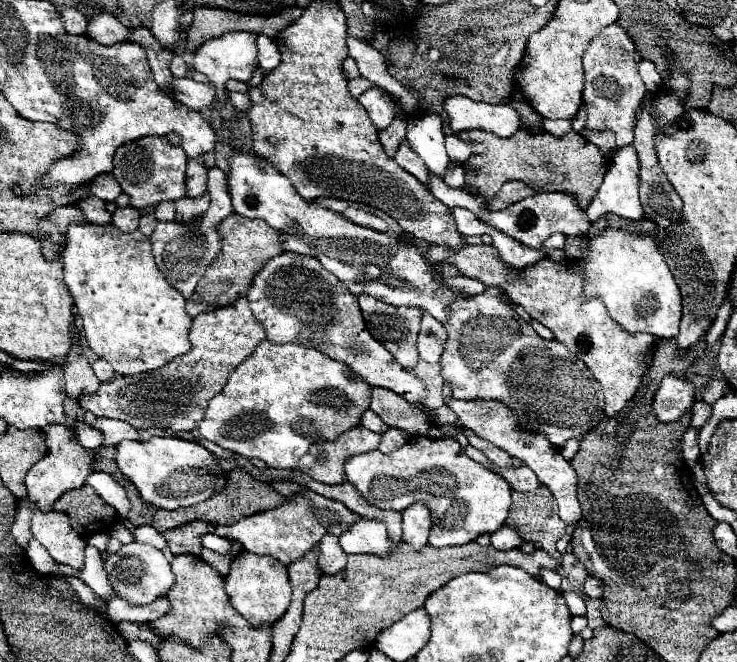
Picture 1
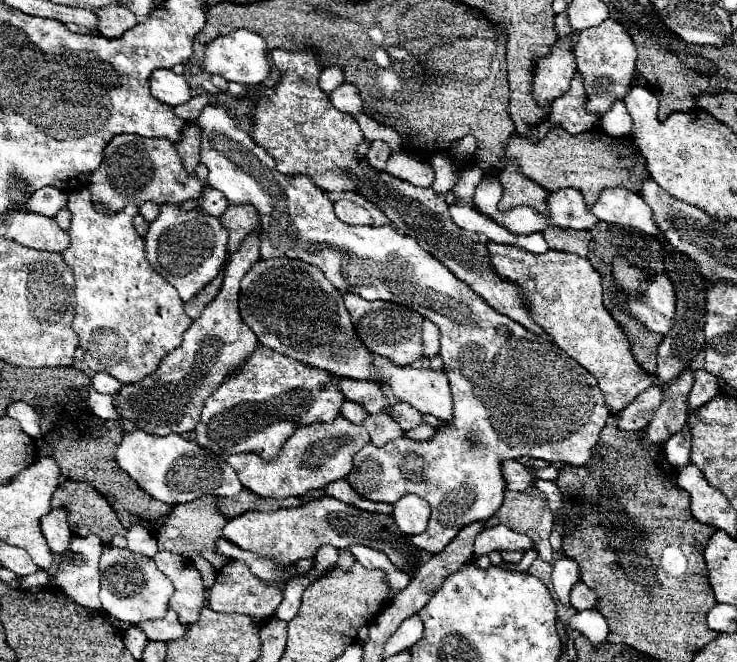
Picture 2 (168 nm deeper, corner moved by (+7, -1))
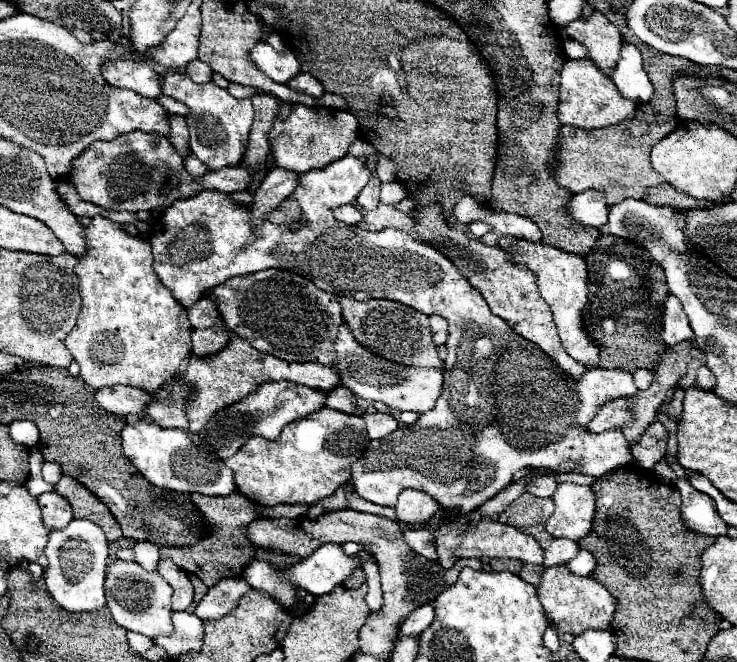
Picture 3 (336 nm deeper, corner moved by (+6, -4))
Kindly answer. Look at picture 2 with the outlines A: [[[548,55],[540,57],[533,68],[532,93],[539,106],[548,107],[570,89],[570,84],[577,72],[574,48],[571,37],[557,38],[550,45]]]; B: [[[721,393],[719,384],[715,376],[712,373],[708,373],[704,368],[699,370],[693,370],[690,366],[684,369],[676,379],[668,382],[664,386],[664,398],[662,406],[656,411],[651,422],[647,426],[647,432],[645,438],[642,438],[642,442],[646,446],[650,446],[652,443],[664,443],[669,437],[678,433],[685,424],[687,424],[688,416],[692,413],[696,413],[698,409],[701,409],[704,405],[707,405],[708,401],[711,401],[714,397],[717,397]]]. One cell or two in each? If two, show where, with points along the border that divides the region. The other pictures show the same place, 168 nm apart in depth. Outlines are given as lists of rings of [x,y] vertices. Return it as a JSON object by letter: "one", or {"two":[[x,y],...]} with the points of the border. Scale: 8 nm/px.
{"A":"one","B":{"two":[[694,371],[694,378],[686,401],[690,413]]}}

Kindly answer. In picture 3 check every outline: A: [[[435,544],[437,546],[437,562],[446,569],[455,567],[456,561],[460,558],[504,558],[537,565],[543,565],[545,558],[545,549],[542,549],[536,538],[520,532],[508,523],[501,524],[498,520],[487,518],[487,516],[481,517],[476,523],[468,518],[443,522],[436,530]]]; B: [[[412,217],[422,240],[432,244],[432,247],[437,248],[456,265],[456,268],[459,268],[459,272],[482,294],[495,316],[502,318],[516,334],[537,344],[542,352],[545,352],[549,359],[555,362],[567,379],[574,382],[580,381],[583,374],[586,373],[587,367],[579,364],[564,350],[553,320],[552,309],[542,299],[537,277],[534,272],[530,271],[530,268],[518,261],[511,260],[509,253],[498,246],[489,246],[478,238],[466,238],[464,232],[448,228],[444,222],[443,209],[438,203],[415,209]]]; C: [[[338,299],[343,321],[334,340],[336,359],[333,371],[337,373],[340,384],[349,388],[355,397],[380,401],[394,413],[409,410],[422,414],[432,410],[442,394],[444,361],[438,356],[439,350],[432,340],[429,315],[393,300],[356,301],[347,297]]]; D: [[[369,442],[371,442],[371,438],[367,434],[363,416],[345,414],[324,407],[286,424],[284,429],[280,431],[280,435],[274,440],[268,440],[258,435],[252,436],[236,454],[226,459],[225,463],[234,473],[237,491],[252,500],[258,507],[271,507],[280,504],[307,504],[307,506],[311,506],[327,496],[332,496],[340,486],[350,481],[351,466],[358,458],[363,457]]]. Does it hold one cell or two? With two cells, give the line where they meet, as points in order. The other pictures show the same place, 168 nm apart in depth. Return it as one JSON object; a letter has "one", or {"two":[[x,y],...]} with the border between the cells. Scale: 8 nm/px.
{"A":"one","B":"one","C":{"two":[[343,321],[360,343],[381,357],[415,367],[442,369]]},"D":"one"}

